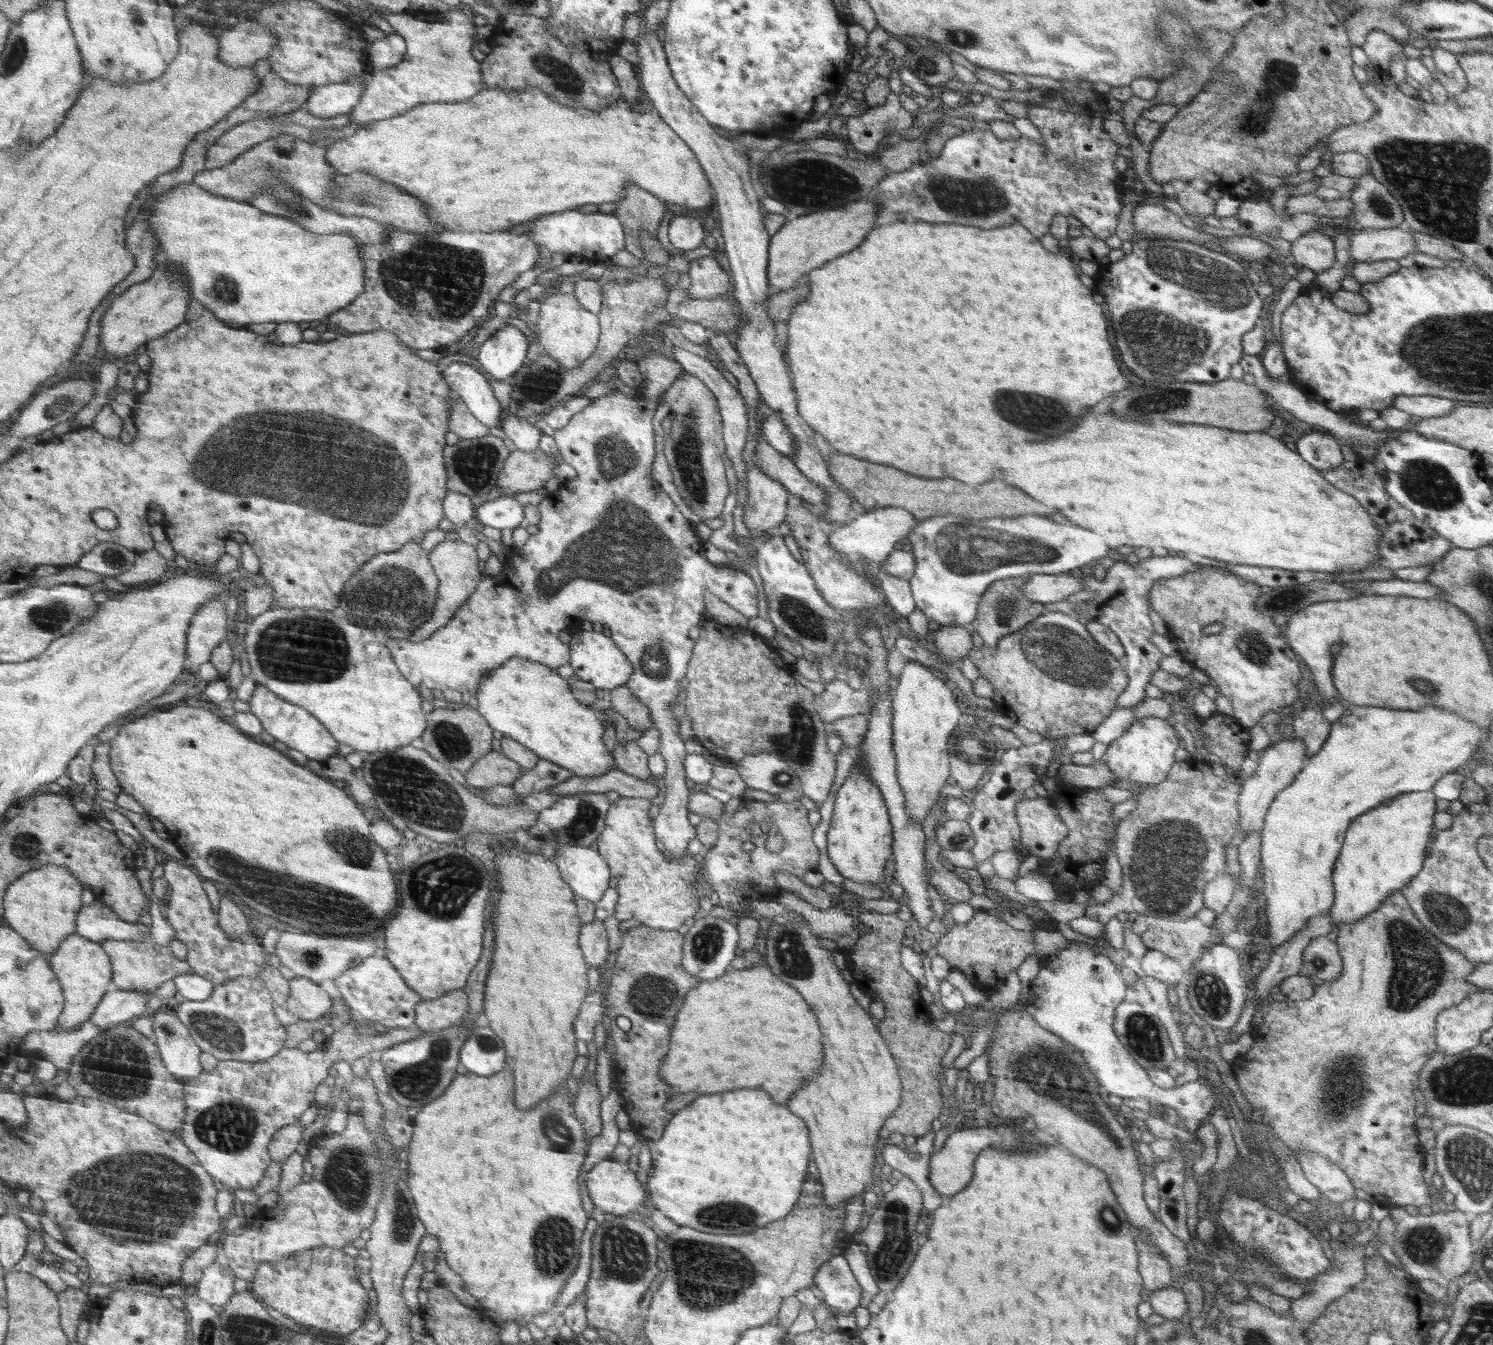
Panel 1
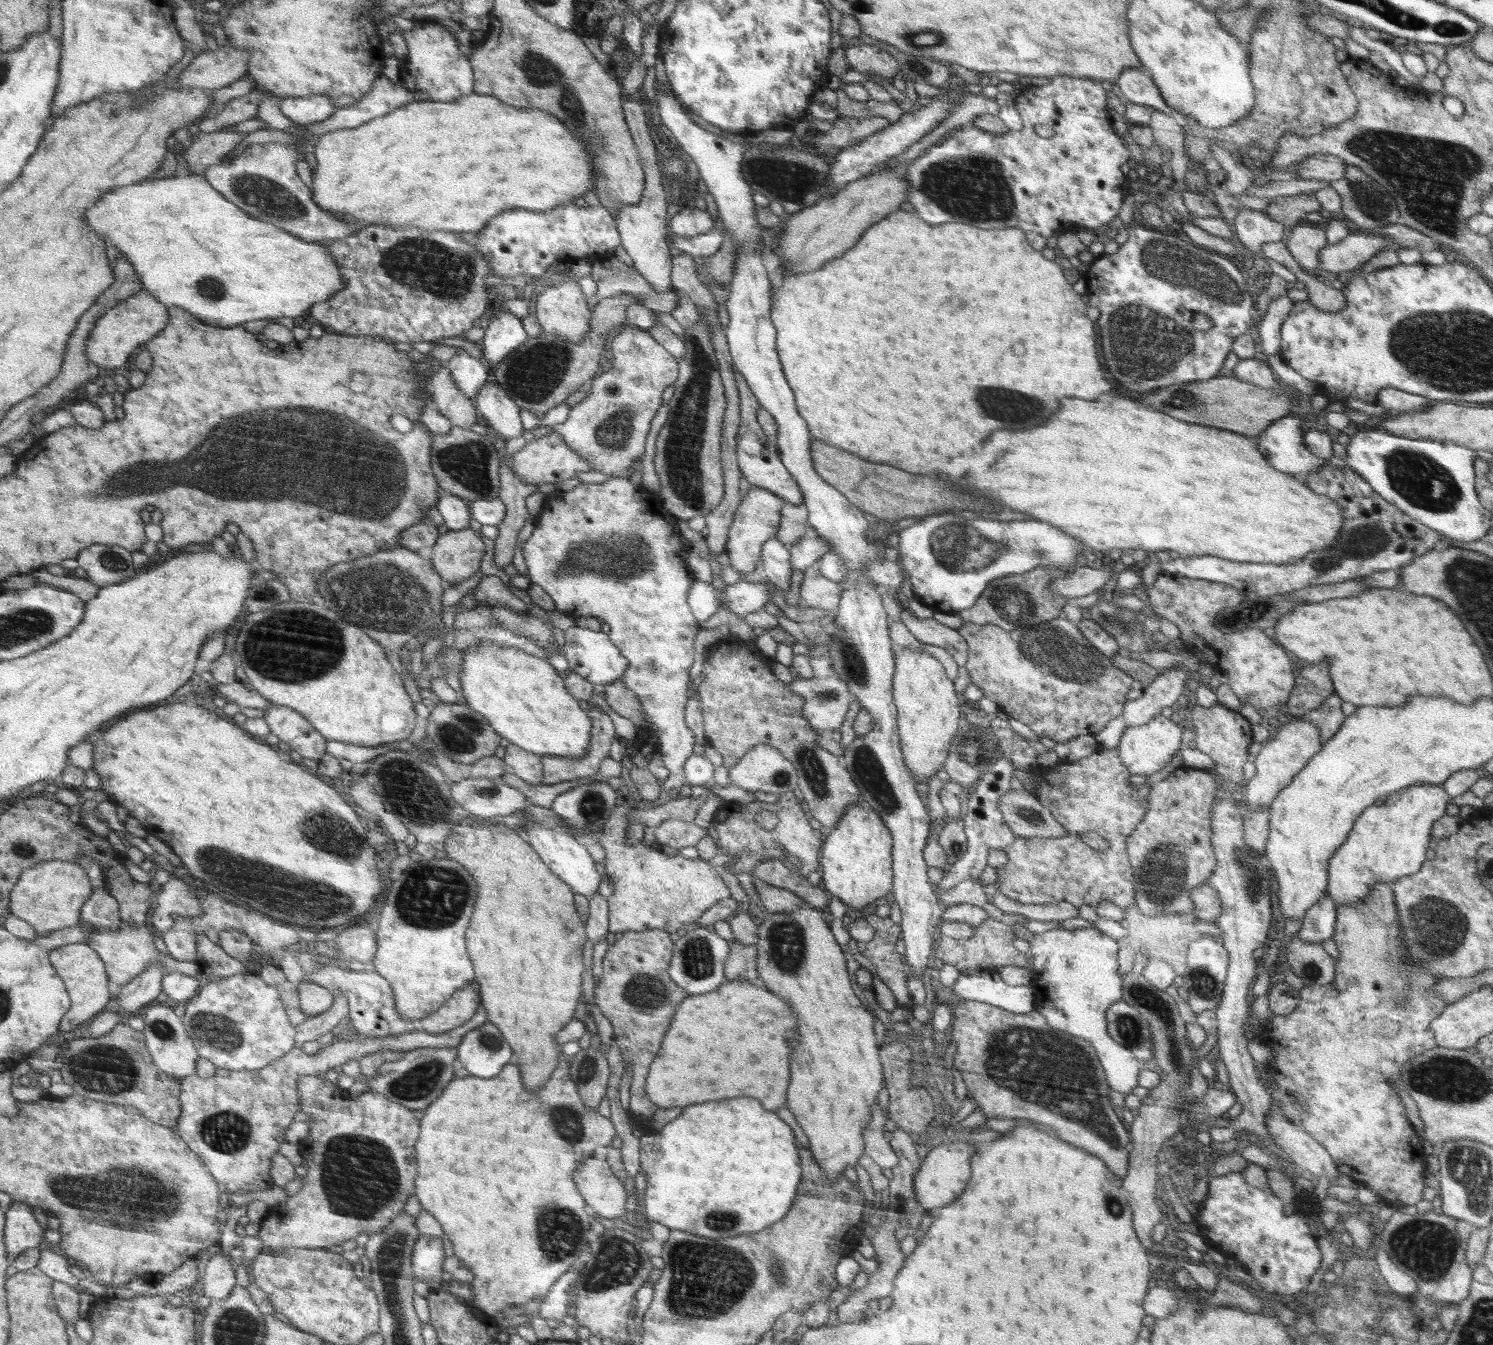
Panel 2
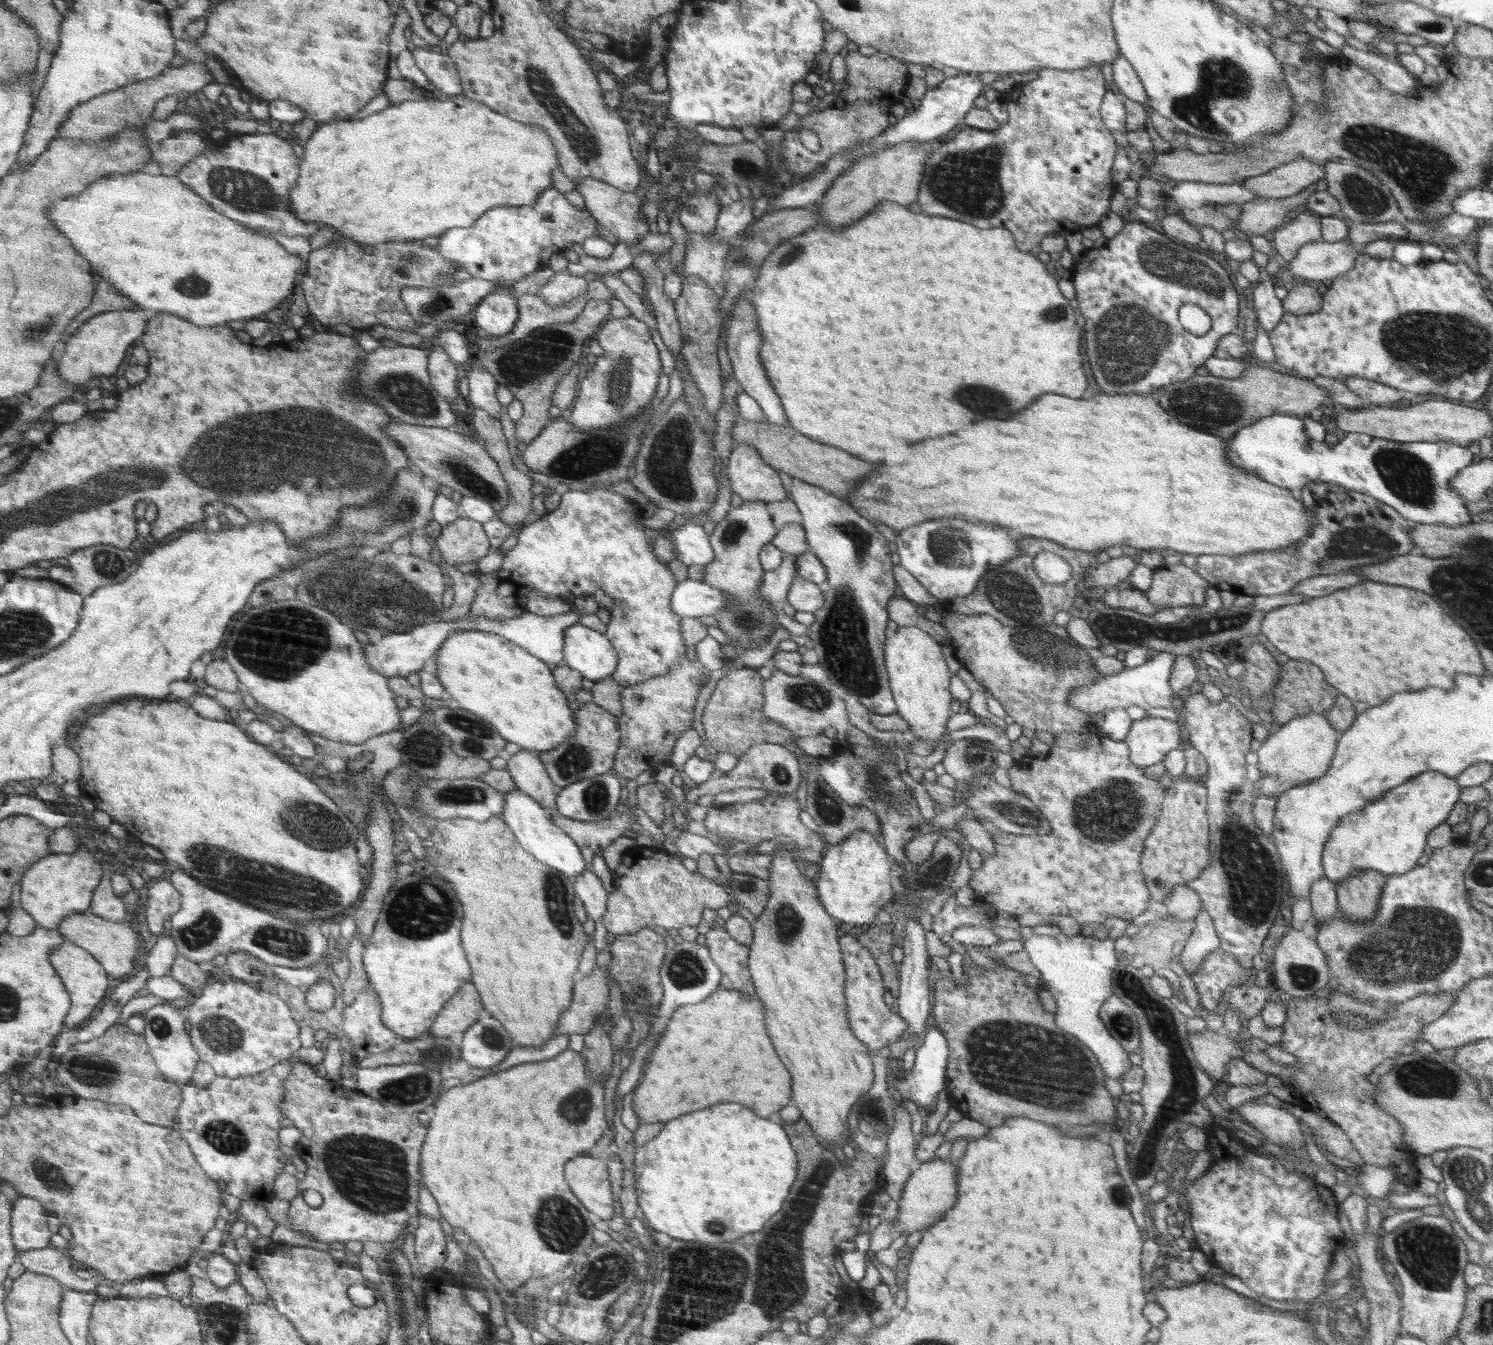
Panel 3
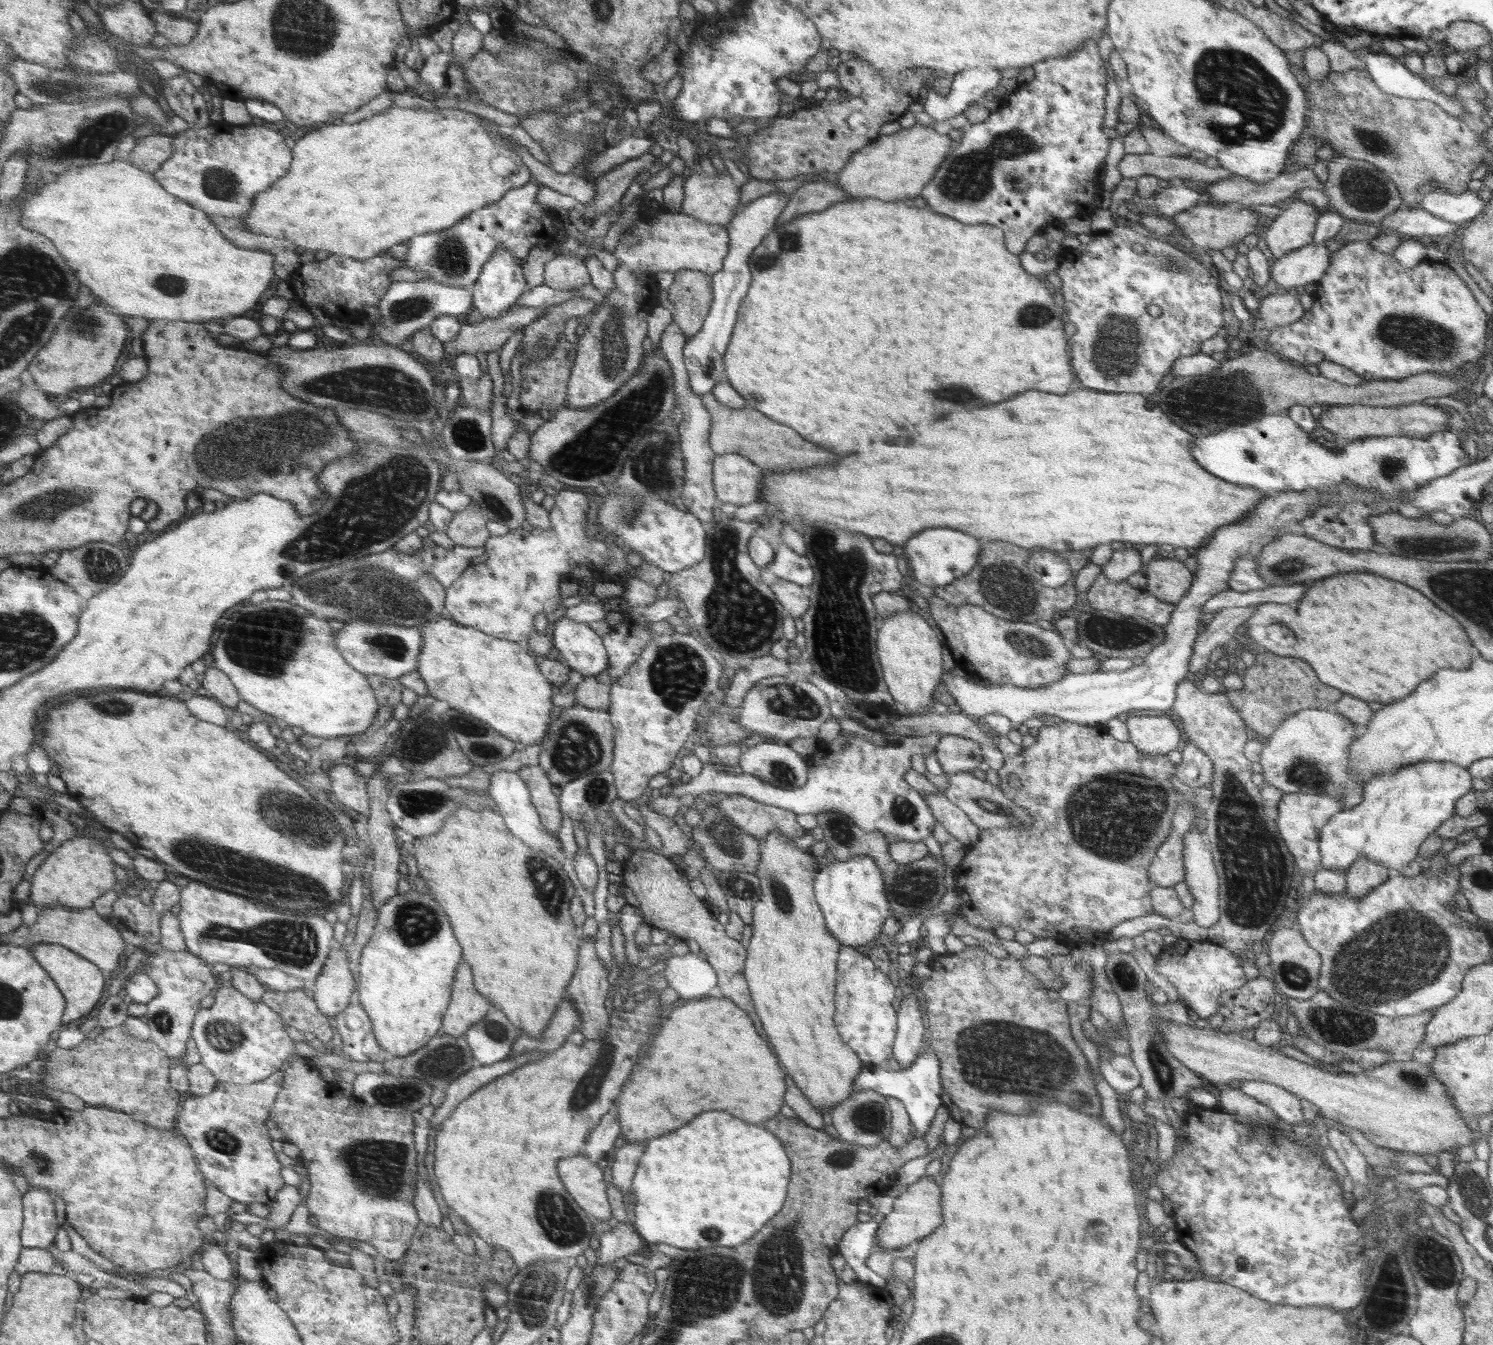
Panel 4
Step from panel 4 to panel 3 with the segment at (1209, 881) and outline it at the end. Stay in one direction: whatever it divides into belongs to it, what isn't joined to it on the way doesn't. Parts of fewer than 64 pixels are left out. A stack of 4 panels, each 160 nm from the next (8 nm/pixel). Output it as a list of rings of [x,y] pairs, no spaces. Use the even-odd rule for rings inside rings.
[[[1202,909],[1202,912],[1194,919],[1192,934],[1180,954],[1184,970],[1188,974],[1196,972],[1200,968],[1203,958],[1219,946],[1220,939],[1215,931],[1213,921],[1208,912]]]

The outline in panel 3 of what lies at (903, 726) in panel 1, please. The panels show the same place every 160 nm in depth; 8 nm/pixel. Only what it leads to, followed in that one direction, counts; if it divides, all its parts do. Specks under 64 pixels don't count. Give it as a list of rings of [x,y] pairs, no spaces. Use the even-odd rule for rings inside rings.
[[[906,625],[895,633],[884,651],[891,691],[895,693],[895,703],[899,705],[897,713],[910,723],[910,731],[918,738],[940,740],[946,734],[947,720],[952,716],[952,695],[948,692],[950,670],[942,656],[942,646],[917,626]]]

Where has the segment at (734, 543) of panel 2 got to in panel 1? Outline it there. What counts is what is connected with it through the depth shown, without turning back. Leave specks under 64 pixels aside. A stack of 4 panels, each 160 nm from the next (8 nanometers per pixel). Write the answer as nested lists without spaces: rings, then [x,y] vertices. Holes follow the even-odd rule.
[[[753,465],[747,472],[748,504],[743,522],[749,532],[773,530],[786,519],[789,492],[782,481]]]

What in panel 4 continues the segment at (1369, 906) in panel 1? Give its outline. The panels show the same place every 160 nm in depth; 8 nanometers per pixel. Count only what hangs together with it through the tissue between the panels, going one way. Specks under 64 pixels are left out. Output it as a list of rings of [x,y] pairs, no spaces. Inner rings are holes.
[[[1422,761],[1374,775],[1363,786],[1363,799],[1350,810],[1339,810],[1321,828],[1319,833],[1319,852],[1321,867],[1326,870],[1345,871],[1358,858],[1368,858],[1394,873],[1408,869],[1408,864],[1418,857],[1420,845],[1428,836],[1452,815],[1455,814],[1456,801],[1472,789],[1472,776],[1467,768],[1456,763],[1442,761]]]

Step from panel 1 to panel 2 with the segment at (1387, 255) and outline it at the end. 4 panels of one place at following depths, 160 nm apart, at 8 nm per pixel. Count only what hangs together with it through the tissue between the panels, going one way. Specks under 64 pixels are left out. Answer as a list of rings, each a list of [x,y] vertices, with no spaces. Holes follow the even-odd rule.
[[[1359,229],[1337,242],[1319,250],[1319,268],[1325,272],[1356,272],[1381,248],[1394,245],[1384,235],[1365,234]]]

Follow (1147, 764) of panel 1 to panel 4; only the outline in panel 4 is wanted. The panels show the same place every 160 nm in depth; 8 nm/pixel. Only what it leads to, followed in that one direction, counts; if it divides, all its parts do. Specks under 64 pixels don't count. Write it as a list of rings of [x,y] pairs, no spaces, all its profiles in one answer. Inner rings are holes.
[[[1131,716],[1125,721],[1129,741],[1145,755],[1166,755],[1178,748],[1184,734],[1169,716]]]

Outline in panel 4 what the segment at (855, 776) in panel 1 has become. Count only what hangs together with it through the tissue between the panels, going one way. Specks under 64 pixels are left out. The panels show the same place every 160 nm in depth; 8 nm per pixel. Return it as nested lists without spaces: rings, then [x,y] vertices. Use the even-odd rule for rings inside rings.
[[[859,855],[846,863],[831,859],[821,868],[819,876],[816,876],[814,891],[826,918],[827,928],[839,937],[840,944],[844,946],[857,949],[874,942],[884,920],[890,917],[890,902],[884,896],[886,884],[875,858],[868,855]]]

